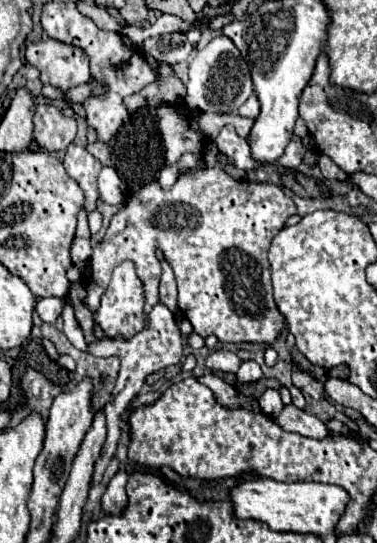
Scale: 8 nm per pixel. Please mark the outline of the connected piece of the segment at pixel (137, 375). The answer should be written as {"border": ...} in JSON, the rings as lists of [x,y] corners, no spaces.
{"border":[[[157,303],[151,313],[149,313],[149,327],[135,335],[131,341],[123,340],[110,340],[102,339],[97,343],[85,343],[83,335],[79,333],[79,327],[77,327],[77,321],[75,321],[75,313],[73,313],[73,307],[71,305],[65,305],[63,307],[63,333],[65,337],[81,351],[85,351],[96,357],[110,357],[117,356],[121,359],[121,371],[119,371],[119,377],[117,377],[117,383],[115,383],[115,389],[113,389],[113,399],[111,403],[105,405],[105,419],[107,419],[107,439],[105,439],[105,445],[101,449],[101,455],[95,463],[95,473],[93,473],[93,485],[101,481],[103,477],[103,471],[105,467],[109,465],[111,457],[115,455],[115,449],[117,449],[117,443],[119,443],[119,437],[121,437],[121,425],[123,425],[123,413],[127,409],[127,405],[131,403],[131,399],[141,391],[147,375],[151,373],[157,373],[161,369],[167,369],[169,365],[175,365],[181,361],[181,351],[183,351],[183,341],[181,341],[181,333],[179,333],[179,327],[177,327],[177,321],[175,321],[175,315],[163,305],[163,303]]]}

